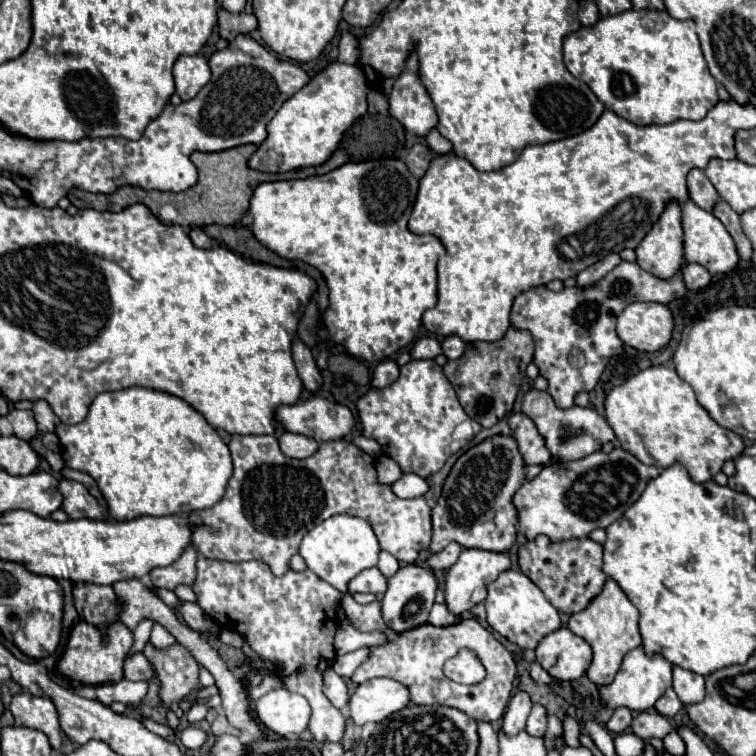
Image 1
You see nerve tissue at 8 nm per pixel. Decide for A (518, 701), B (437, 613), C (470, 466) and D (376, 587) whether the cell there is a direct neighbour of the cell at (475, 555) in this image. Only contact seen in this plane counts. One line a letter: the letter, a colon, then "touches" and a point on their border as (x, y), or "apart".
A: apart
B: touches (449, 609)
C: touches (485, 549)
D: apart

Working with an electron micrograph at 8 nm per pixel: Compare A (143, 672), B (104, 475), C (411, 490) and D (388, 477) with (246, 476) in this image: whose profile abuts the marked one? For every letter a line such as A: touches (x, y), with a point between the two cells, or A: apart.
A: apart
B: touches (225, 487)
C: touches (403, 497)
D: touches (377, 475)

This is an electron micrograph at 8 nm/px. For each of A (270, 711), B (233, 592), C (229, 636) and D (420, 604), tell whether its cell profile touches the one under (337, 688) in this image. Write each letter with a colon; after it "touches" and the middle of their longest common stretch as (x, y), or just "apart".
A: apart
B: touches (324, 692)
C: apart
D: apart

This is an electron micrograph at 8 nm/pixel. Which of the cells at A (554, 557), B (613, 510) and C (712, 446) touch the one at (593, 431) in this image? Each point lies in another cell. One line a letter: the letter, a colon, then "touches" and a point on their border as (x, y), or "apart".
A: apart
B: touches (574, 459)
C: touches (611, 427)

